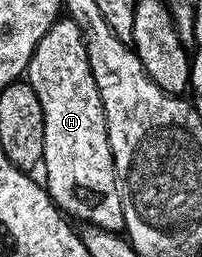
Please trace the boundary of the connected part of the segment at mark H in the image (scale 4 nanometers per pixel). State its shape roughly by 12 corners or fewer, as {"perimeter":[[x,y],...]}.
{"perimeter":[[60,17],[26,83],[44,113],[56,207],[122,232],[125,216],[83,34]]}

